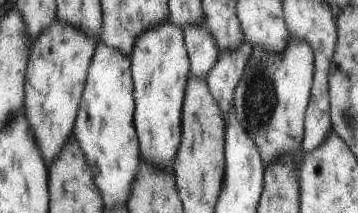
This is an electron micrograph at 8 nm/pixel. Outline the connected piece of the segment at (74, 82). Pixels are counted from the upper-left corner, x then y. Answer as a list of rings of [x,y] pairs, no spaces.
[[[57,16],[31,44],[24,112],[46,163],[56,161],[72,138],[97,44],[92,35]]]

